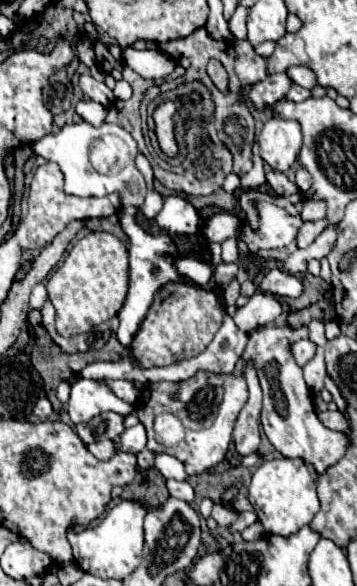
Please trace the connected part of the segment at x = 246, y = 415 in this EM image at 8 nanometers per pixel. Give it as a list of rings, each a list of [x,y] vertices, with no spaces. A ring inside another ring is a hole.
[[[246,363],[244,379],[248,383],[250,397],[236,419],[234,443],[240,455],[252,455],[260,447],[260,409],[262,409],[262,389],[258,385],[258,377],[252,363]]]

